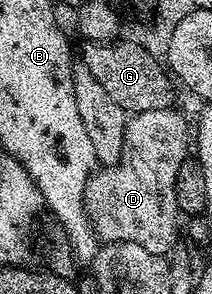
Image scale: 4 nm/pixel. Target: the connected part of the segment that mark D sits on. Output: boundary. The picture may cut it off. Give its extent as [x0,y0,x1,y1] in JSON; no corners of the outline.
[84,106,190,256]

